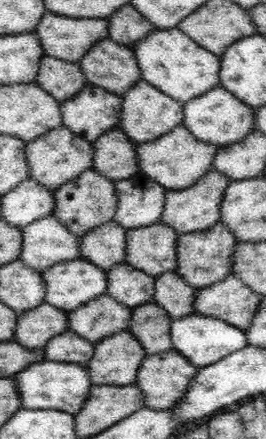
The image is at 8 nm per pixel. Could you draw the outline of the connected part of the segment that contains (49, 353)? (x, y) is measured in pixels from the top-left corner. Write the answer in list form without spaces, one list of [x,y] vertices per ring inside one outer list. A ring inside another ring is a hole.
[[[67,329],[49,339],[44,346],[45,361],[86,365],[93,356],[94,343]]]

